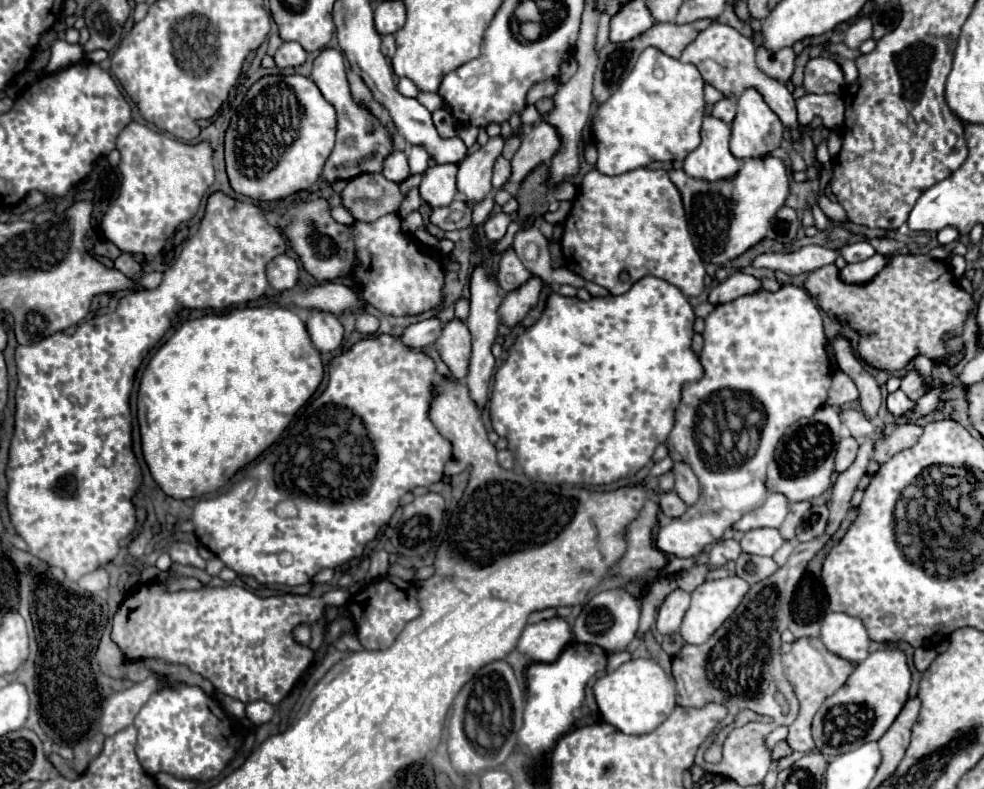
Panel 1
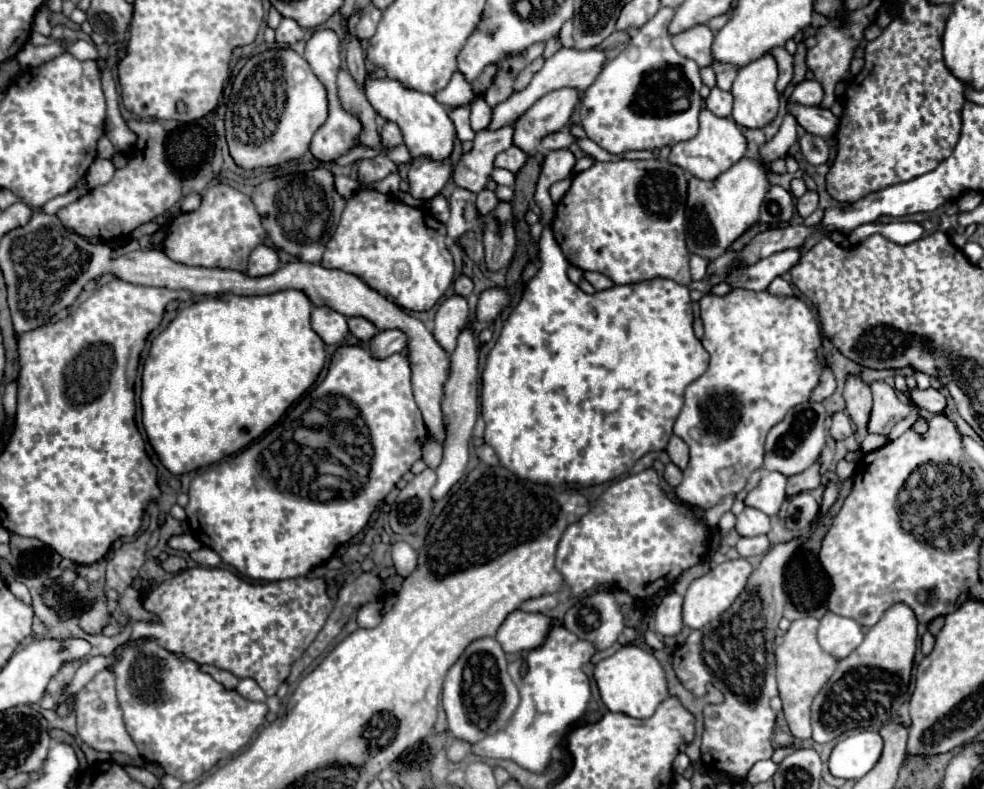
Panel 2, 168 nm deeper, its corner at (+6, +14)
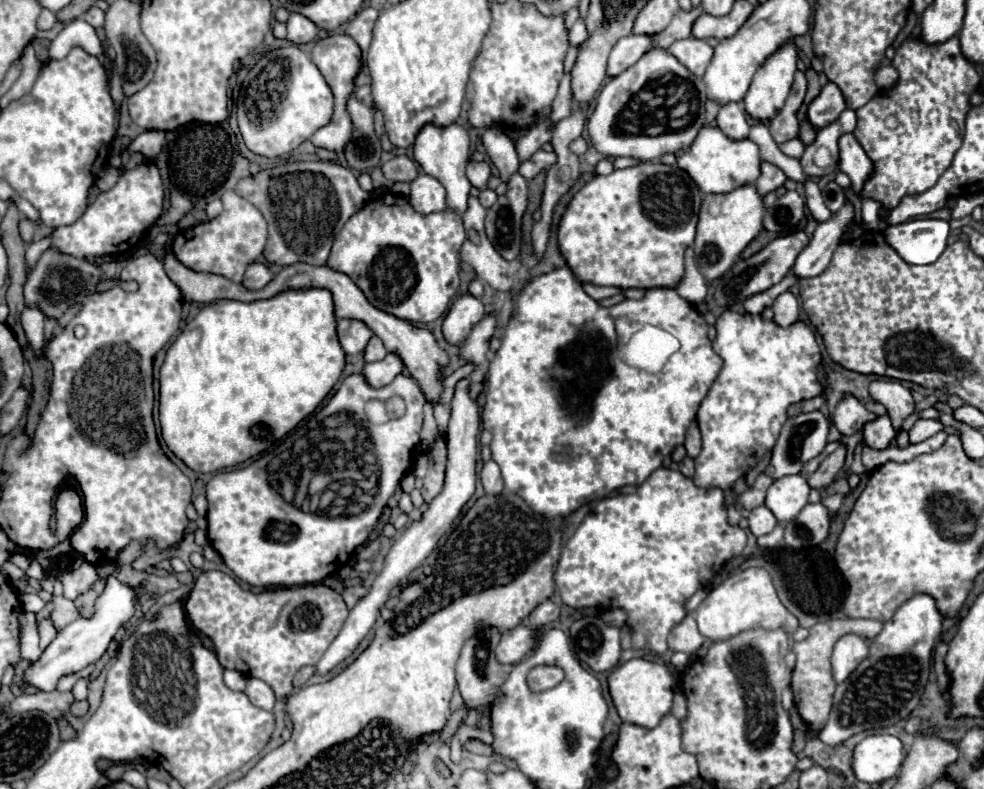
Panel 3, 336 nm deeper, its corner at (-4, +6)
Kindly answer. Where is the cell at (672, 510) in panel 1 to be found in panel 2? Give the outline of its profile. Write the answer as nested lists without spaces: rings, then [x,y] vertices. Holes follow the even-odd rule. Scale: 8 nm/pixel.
[[[670,462],[670,464],[664,468],[664,480],[666,480],[668,486],[676,488],[676,486],[682,482],[682,472],[680,472],[680,470]]]

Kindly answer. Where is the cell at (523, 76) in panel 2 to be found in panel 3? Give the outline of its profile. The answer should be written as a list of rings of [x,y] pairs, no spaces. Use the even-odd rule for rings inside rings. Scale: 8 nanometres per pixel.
[[[578,18],[574,22],[574,26],[570,28],[570,46],[578,46],[588,38],[588,30],[586,30],[586,18]]]

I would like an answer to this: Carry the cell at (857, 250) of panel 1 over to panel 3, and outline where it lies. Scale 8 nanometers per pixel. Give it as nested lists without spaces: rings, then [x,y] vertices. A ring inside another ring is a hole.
[[[916,218],[890,226],[884,234],[888,244],[902,252],[908,264],[932,264],[946,248],[950,224],[948,220]]]

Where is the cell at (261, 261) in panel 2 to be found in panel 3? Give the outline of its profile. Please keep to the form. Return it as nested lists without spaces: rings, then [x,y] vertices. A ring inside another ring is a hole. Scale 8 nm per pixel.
[[[250,264],[250,266],[246,268],[246,274],[244,274],[242,284],[244,284],[248,290],[260,290],[260,288],[264,288],[270,280],[272,280],[272,272],[270,272],[264,264]]]

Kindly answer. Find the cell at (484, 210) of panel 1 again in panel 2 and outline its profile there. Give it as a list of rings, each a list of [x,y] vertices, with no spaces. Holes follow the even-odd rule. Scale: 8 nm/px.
[[[512,126],[500,128],[496,132],[478,132],[474,138],[474,148],[468,154],[462,154],[460,162],[454,168],[454,182],[460,188],[466,188],[474,194],[486,188],[486,182],[494,170],[492,162],[496,154],[512,146]]]

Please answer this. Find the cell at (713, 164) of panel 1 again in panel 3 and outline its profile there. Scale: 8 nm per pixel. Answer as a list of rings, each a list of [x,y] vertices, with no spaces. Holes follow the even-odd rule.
[[[704,126],[692,146],[678,158],[678,166],[690,174],[700,192],[722,194],[732,192],[744,184],[754,184],[760,176],[760,150],[752,140],[732,140],[720,128]]]

